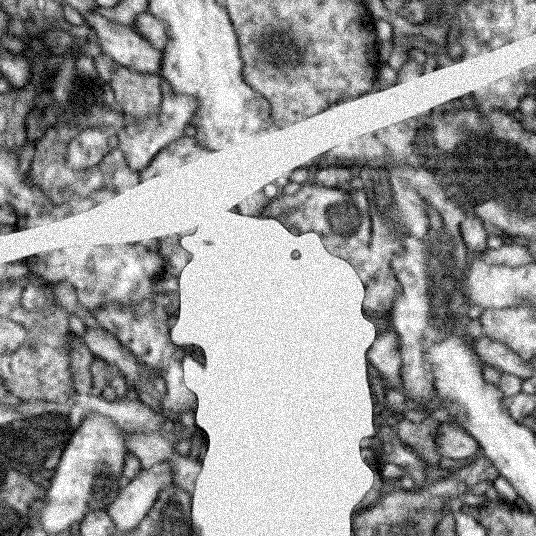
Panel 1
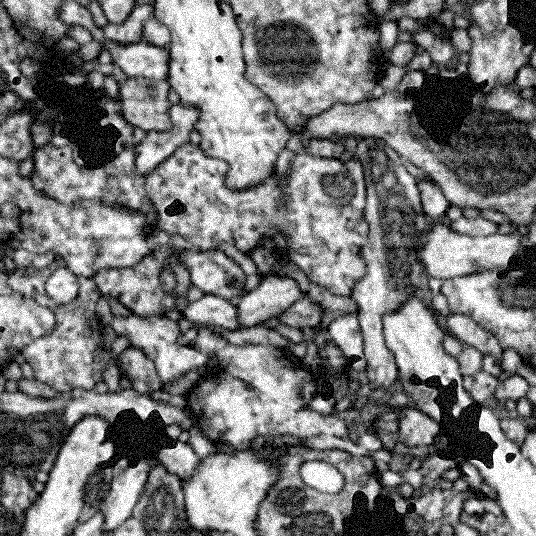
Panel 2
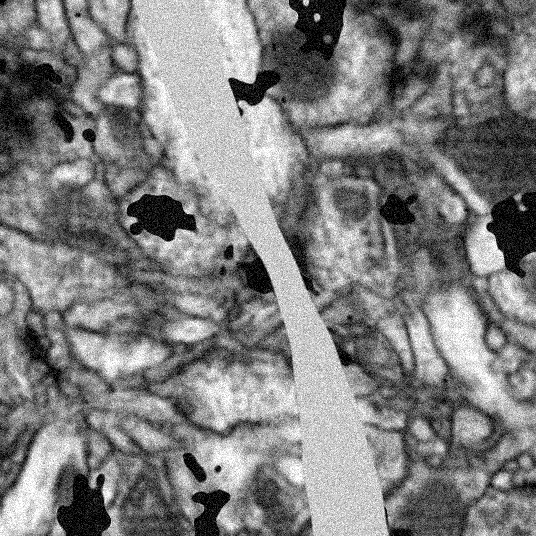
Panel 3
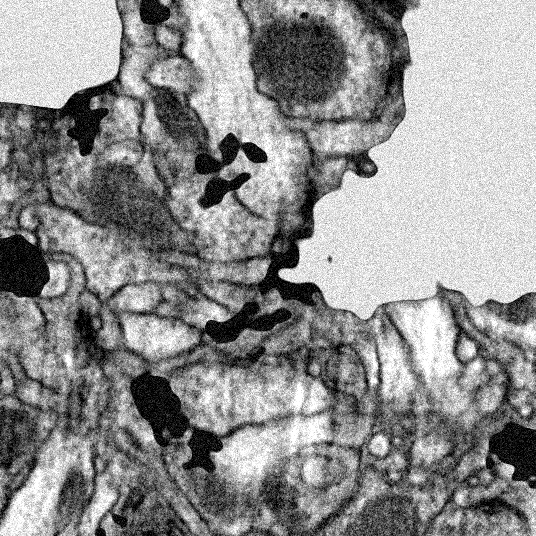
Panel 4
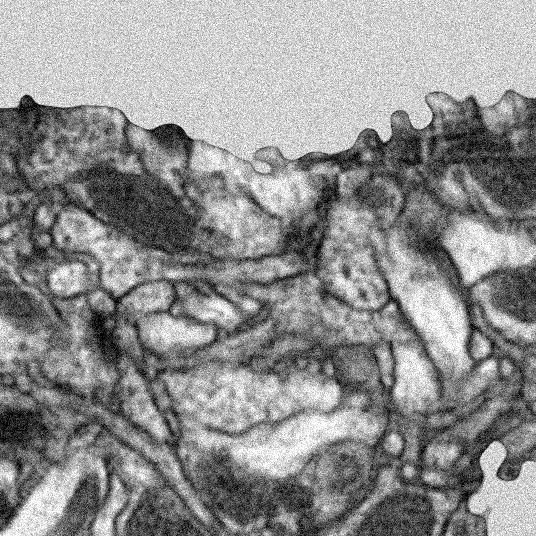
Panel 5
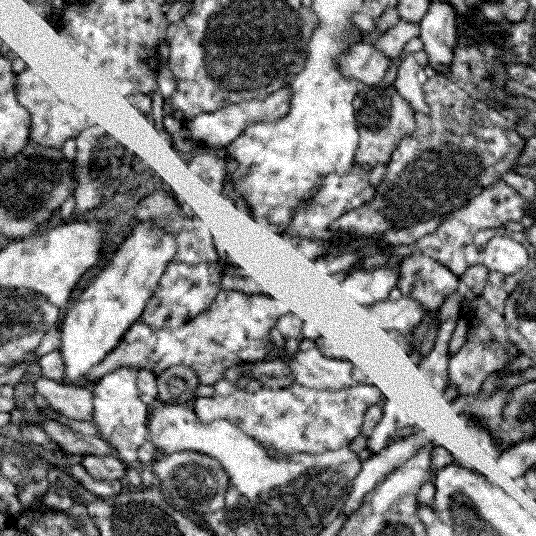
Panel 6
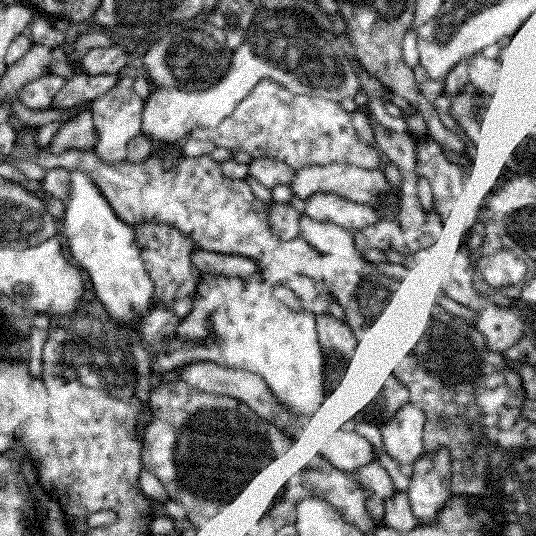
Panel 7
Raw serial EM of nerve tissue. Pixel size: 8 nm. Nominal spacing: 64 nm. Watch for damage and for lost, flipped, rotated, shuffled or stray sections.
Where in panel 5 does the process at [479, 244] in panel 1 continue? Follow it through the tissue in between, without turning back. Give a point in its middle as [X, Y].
[408, 137]

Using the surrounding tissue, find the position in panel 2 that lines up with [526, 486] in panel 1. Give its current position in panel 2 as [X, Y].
[492, 474]

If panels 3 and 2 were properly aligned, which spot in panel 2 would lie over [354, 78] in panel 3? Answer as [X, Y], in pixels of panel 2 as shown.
[341, 64]

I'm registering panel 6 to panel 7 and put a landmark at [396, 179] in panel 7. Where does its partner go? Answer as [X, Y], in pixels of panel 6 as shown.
[426, 355]

